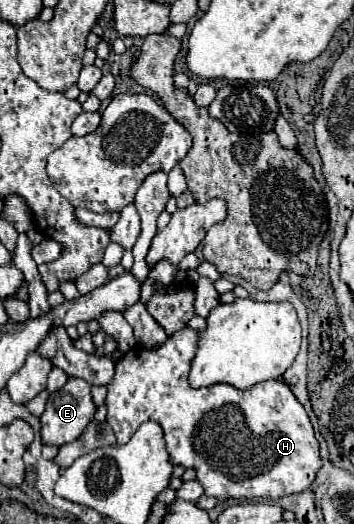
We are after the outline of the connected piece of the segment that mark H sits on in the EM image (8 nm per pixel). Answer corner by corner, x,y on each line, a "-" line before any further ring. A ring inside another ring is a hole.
186,327
170,335
168,341
156,349
130,349
116,363
116,375
108,385
106,395
106,421
114,429
118,443
126,443
144,421
156,421
164,431
170,463
194,469
196,481
204,487
204,493
216,499
278,499
310,487
322,461
312,423
304,407
294,399
290,387
286,387
284,381
264,381
246,391
224,383
206,389
192,389
188,385
188,371
194,343
198,343
198,335
194,329

